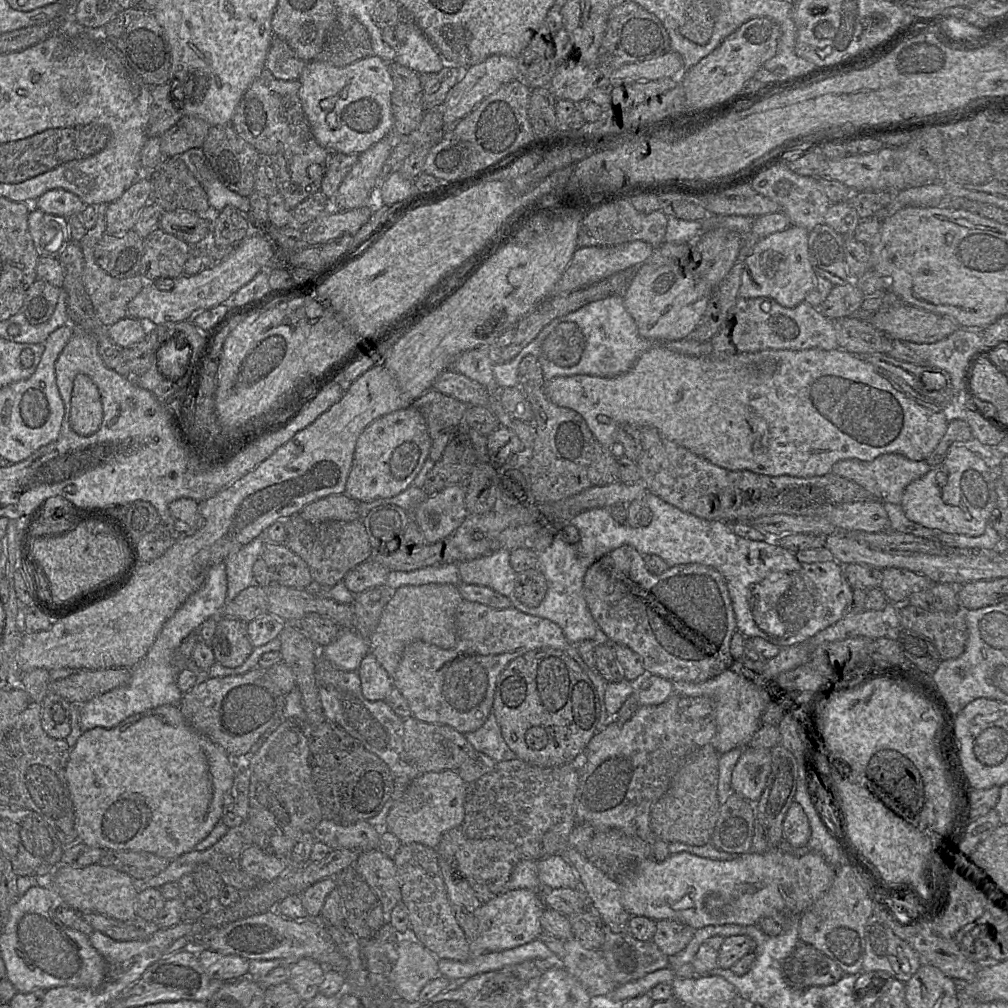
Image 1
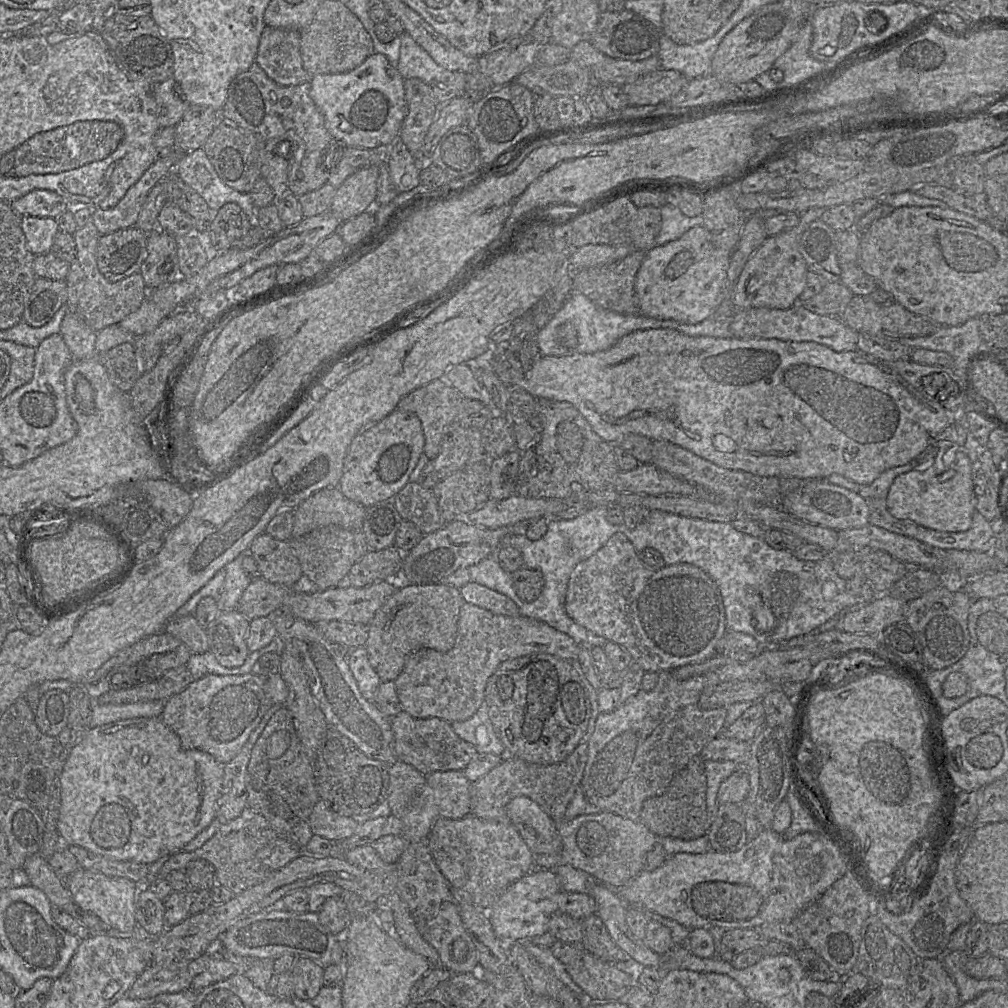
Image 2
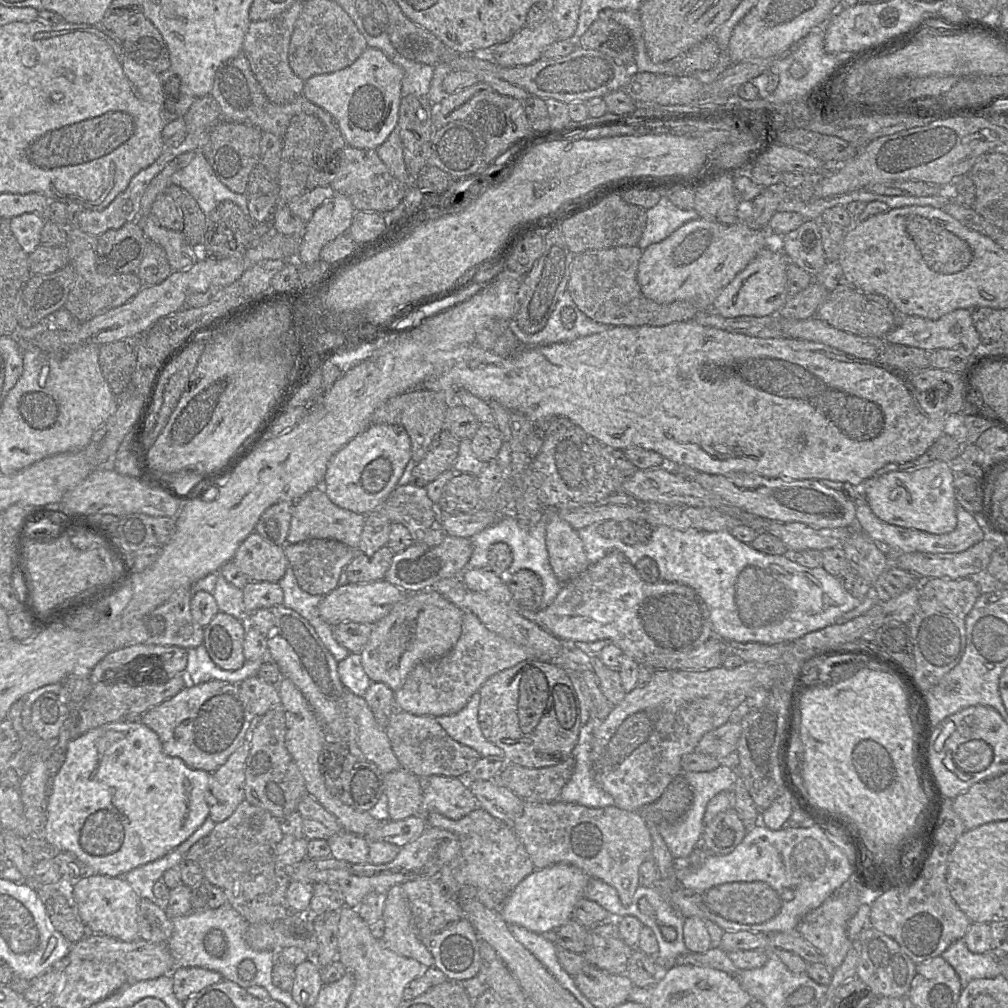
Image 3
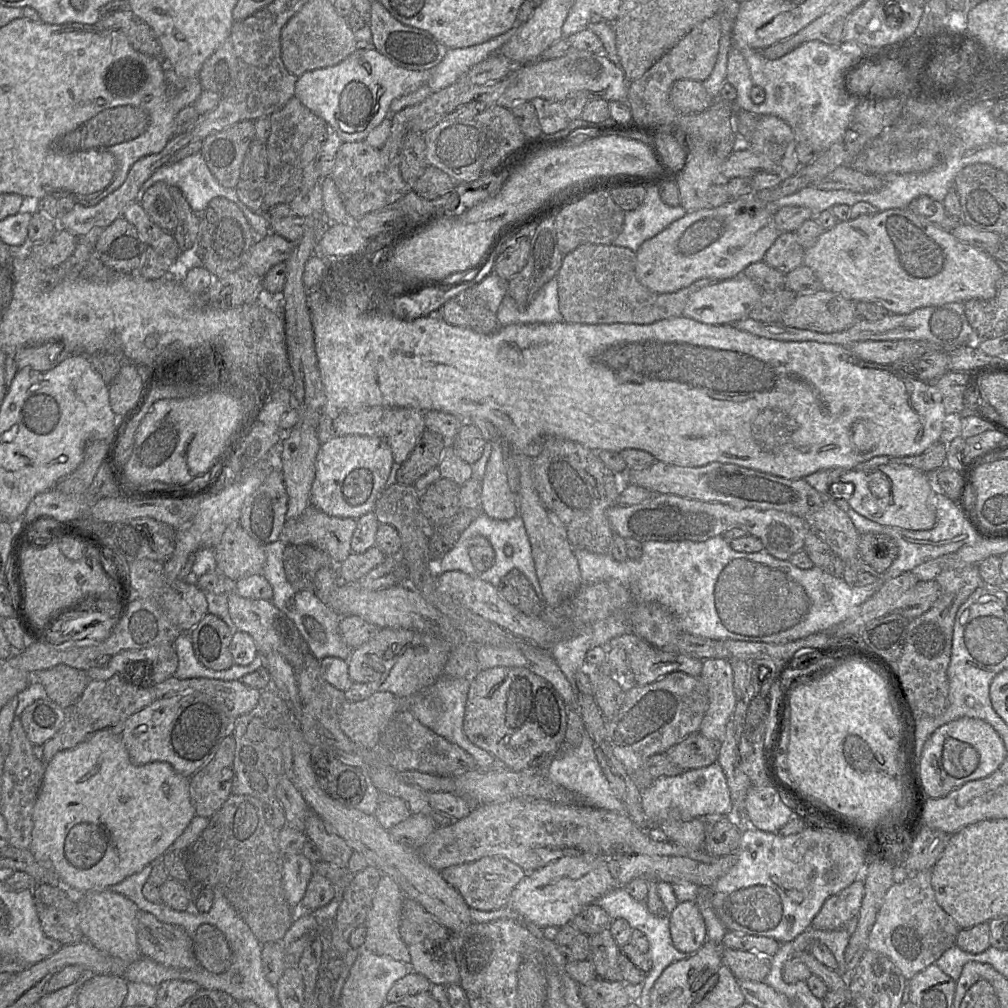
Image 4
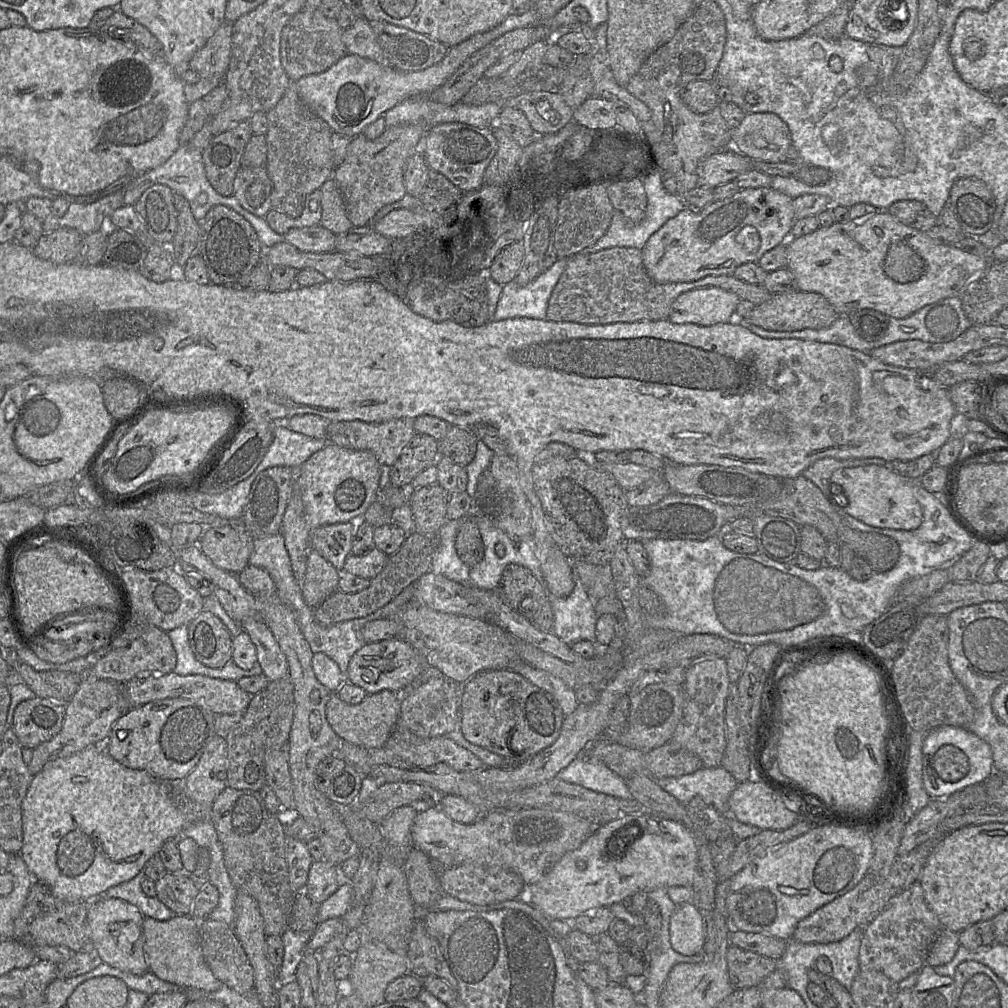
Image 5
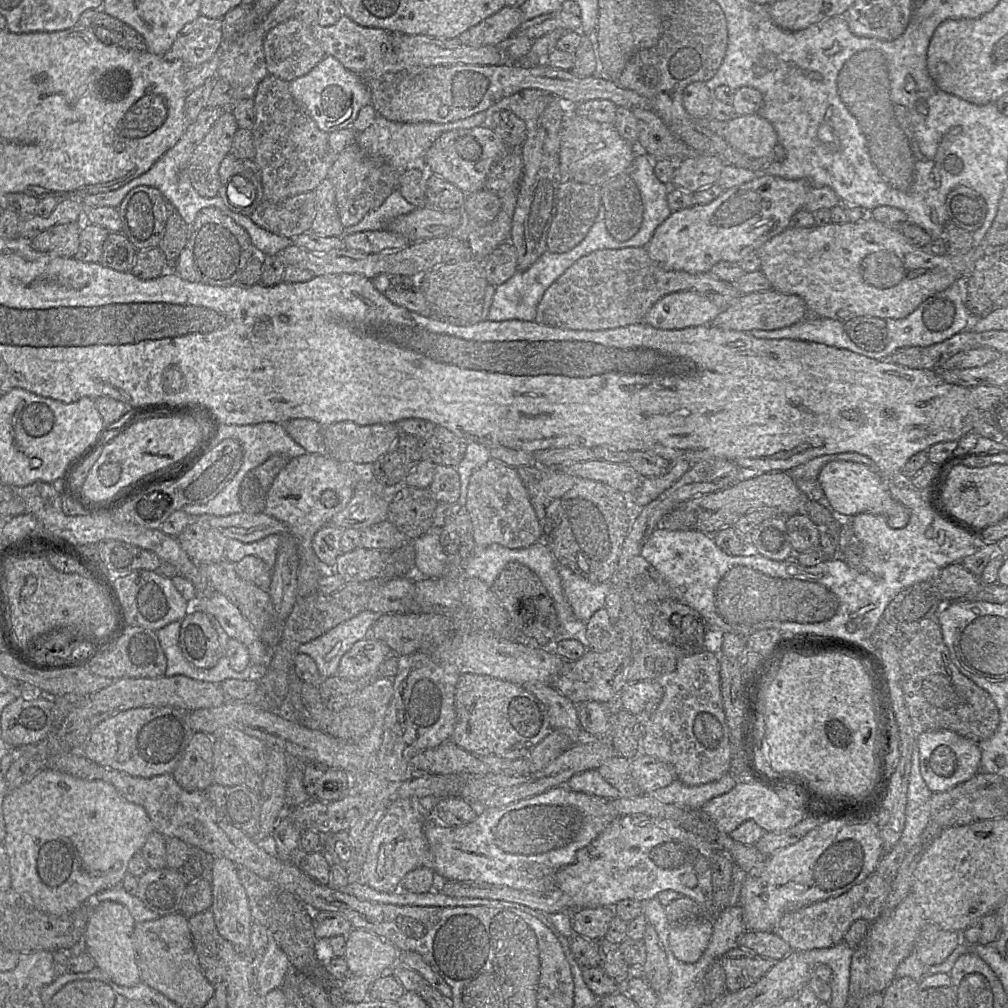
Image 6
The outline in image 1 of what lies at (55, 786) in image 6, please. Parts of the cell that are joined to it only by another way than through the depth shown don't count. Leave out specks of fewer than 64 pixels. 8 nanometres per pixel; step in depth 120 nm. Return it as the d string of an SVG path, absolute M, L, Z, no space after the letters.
M162 705L132 715L110 729L85 731L71 748L66 766L77 841L103 850L150 852L173 860L194 850L221 820L235 774L233 758L193 729L177 705Z

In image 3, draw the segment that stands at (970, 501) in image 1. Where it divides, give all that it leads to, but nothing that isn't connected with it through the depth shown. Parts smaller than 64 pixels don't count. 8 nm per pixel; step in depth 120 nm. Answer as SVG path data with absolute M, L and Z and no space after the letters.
M932 461L916 469L891 471L865 482L866 502L882 521L932 534L951 532L957 525L958 504L954 493L954 465Z

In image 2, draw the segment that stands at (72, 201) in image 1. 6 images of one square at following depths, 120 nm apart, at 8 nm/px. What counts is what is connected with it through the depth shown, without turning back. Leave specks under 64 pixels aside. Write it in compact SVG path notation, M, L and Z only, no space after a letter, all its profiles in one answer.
M33 190L10 203L13 210L21 216L56 218L69 208L69 203L51 190Z

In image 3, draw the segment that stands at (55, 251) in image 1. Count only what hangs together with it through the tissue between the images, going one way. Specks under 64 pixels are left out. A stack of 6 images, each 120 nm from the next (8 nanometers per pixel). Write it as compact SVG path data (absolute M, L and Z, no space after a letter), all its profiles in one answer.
M35 213L10 219L11 231L26 254L30 255L40 245L40 235L45 223L45 217Z

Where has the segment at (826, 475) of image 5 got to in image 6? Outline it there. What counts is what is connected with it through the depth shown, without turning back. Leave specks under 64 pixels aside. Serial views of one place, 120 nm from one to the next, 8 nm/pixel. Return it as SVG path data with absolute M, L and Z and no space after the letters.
M844 452L838 454L827 454L813 458L808 462L787 471L799 490L807 497L808 500L817 502L831 513L835 511L832 509L824 495L824 492L818 482L818 475L823 466L832 461L850 461L864 464L871 470L877 470L874 461L869 457L856 452Z

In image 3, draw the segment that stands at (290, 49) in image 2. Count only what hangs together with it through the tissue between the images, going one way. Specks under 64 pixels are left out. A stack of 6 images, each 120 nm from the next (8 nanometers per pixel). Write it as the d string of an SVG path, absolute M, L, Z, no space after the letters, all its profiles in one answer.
M298 1L274 18L251 21L243 41L242 53L248 59L264 94L274 104L288 104L303 94L305 81L293 72L288 59L290 39L303 4L304 1Z

